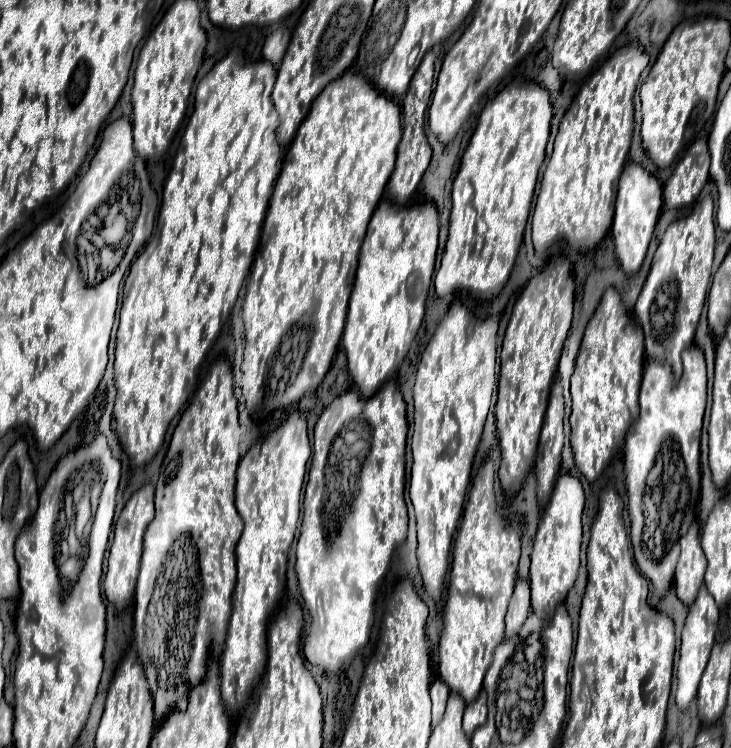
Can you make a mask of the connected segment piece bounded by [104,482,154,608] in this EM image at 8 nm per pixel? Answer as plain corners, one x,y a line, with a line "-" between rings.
148,482
130,496
114,526
114,538
108,556
108,572
104,578
104,592
116,608
124,608
134,596
134,586
136,586
136,576
138,576
140,556
142,556
142,538
152,518
154,518
154,484

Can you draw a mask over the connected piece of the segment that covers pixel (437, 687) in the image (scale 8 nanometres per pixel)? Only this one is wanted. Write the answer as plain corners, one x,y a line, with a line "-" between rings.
436,678
434,684
430,686
430,698
432,698
432,728
442,720
444,716
444,708
446,708
446,700
448,700
448,686

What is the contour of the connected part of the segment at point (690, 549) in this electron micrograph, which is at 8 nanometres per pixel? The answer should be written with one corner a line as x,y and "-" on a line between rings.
690,526
686,536
680,538
680,558
674,572
674,588
678,598
690,606
702,586
706,572
706,558
700,548
700,526

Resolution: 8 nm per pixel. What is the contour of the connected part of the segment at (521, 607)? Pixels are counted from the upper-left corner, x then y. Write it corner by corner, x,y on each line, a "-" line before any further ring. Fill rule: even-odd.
518,580
506,614
506,638
514,638
518,634
528,612
530,612
530,582

